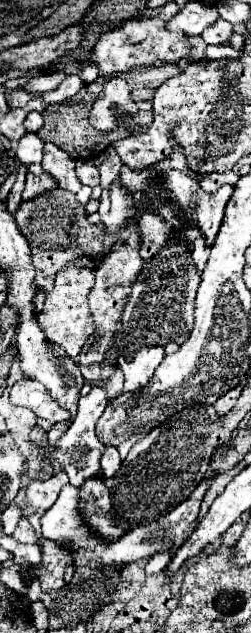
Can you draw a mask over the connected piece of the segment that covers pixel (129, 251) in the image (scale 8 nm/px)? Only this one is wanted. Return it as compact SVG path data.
M129 227L121 233L113 253L101 261L101 265L95 269L95 285L89 293L89 305L91 305L91 317L95 321L95 333L91 335L91 343L85 343L85 347L79 353L81 365L93 365L101 363L107 357L107 351L113 343L113 335L117 331L117 321L121 319L125 301L131 293L131 285L135 283L137 275L143 269L143 259L139 257L139 231L137 227Z

